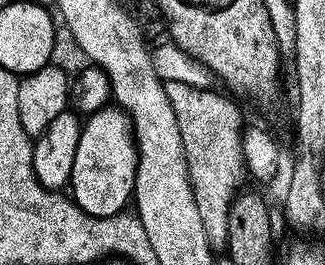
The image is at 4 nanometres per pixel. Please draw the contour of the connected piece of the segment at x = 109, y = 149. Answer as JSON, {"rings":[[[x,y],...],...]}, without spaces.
{"rings":[[[106,105],[102,110],[91,114],[81,124],[82,132],[76,148],[76,159],[73,162],[68,191],[76,206],[84,209],[92,217],[112,217],[121,215],[127,210],[134,197],[134,182],[138,168],[138,145],[134,142],[134,129],[130,116],[114,105]]]}

